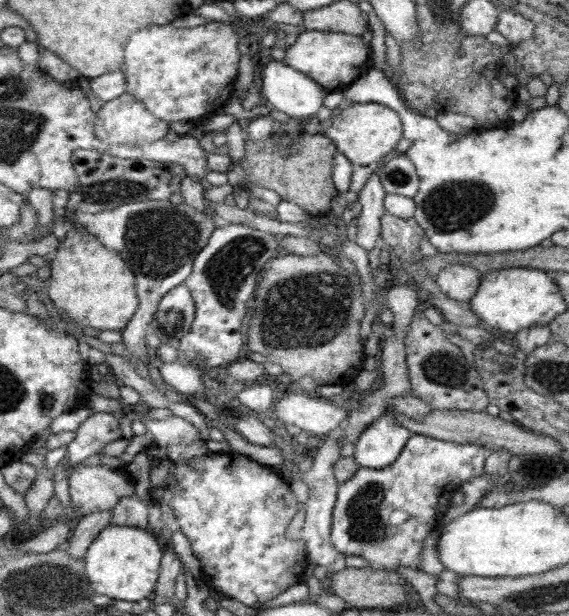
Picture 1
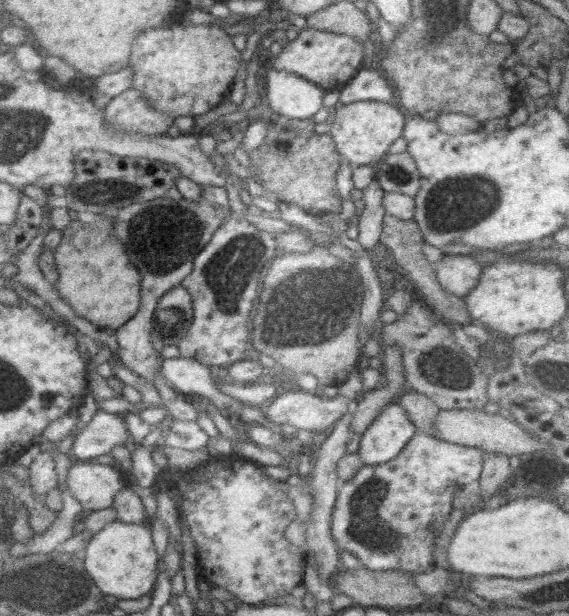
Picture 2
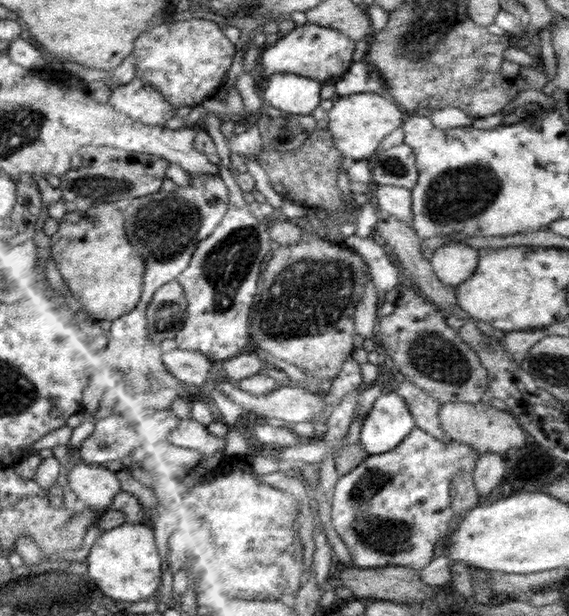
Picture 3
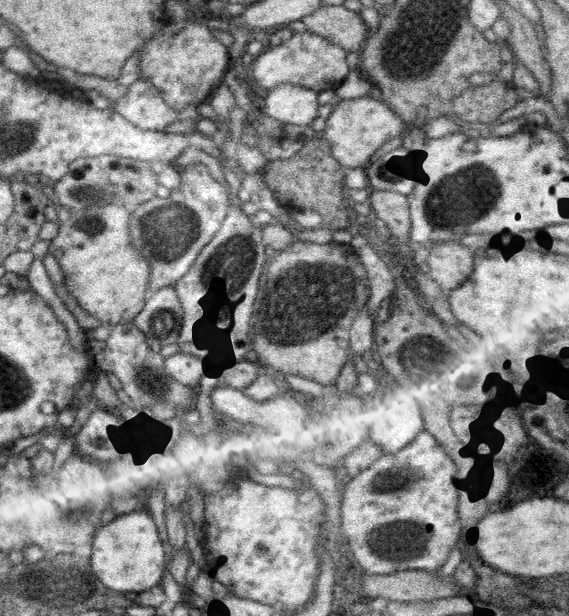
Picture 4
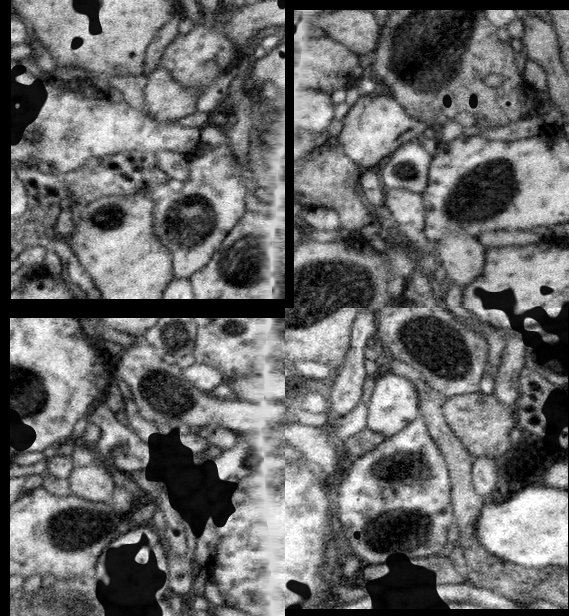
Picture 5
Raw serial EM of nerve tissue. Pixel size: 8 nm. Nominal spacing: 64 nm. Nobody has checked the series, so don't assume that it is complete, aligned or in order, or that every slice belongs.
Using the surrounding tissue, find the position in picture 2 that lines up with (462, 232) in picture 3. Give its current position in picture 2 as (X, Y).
(465, 238)

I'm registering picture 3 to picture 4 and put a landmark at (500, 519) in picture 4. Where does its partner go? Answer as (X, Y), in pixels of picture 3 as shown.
(491, 515)

